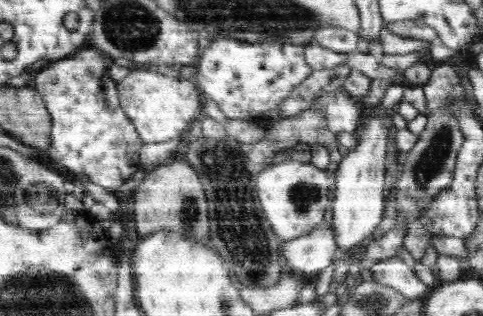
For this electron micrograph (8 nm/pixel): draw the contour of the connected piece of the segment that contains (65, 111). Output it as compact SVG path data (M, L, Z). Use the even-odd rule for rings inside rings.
M79 49L69 59L54 60L51 67L41 69L33 86L52 118L53 145L47 150L47 157L59 170L72 172L78 179L87 179L115 194L141 168L139 155L143 141L121 110L118 83L107 75L99 50Z

